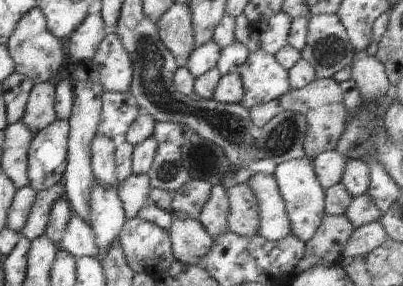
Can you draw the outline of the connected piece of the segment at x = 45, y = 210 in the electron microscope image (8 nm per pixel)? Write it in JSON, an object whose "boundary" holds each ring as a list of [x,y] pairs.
{"boundary":[[[62,183],[56,184],[56,186],[50,189],[38,191],[26,219],[26,226],[21,231],[21,236],[26,237],[28,240],[34,240],[44,235],[50,220],[52,205],[55,203],[55,200],[64,198],[64,196]]]}

